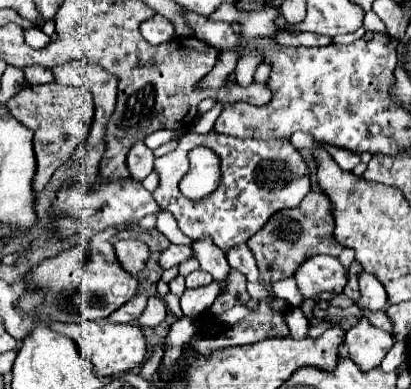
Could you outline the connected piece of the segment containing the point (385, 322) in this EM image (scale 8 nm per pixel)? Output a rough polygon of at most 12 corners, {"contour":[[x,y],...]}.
{"contour":[[362,309],[363,316],[376,327],[391,332],[393,326],[383,311]]}

